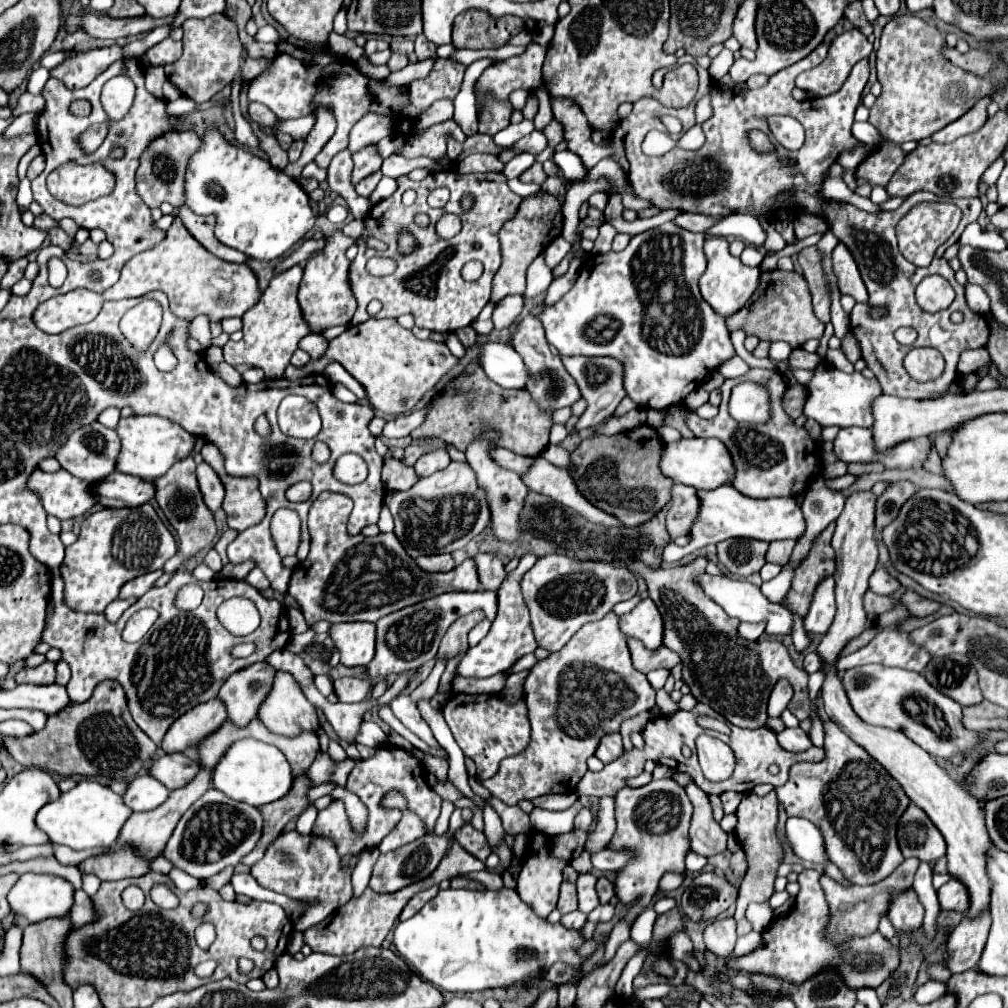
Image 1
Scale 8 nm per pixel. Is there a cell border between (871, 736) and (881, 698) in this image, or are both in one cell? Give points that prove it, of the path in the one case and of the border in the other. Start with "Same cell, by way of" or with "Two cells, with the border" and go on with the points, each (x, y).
Two cells, with the border (842, 680), (846, 696), (849, 698), (853, 711), (863, 721), (874, 726), (888, 727), (889, 729), (900, 731), (924, 750)

